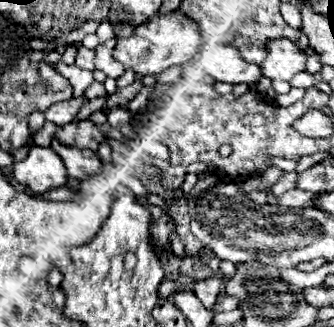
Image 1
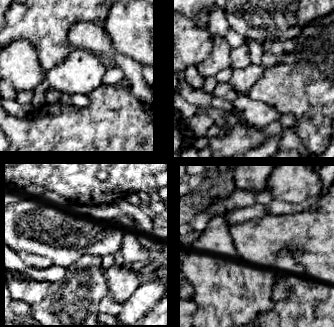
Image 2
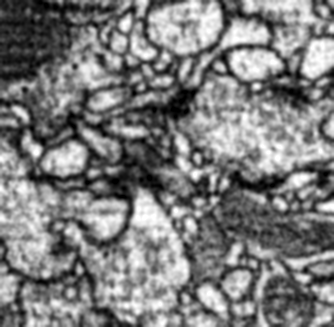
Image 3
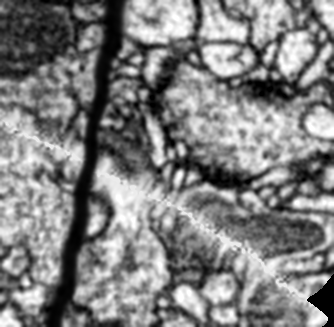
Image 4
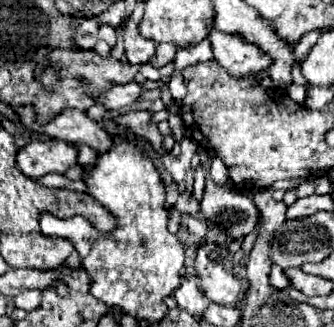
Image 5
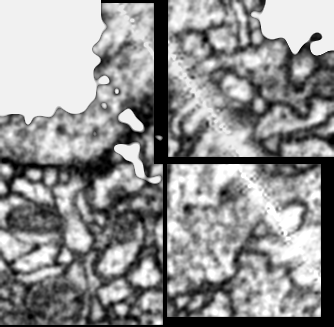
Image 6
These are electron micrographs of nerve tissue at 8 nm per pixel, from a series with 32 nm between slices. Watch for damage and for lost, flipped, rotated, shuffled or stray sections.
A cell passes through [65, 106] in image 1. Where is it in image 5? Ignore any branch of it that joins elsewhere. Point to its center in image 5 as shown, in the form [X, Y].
[125, 95]

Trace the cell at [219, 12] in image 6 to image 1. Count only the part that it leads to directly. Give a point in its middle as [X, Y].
[167, 41]

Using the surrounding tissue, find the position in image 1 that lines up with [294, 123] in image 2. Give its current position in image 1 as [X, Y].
[33, 122]

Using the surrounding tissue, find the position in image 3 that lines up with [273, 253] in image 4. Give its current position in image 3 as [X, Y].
[300, 254]

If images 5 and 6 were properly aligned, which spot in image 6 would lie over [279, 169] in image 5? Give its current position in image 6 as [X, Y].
[54, 153]

